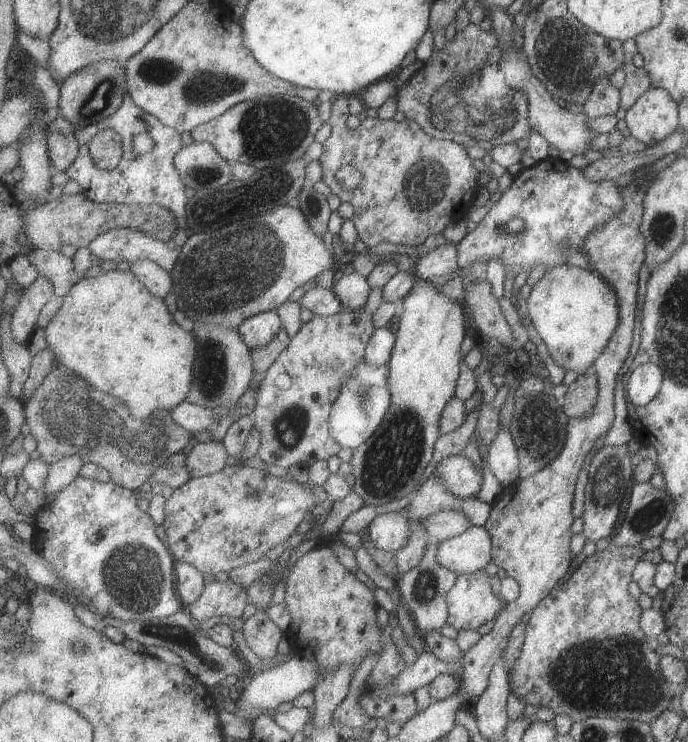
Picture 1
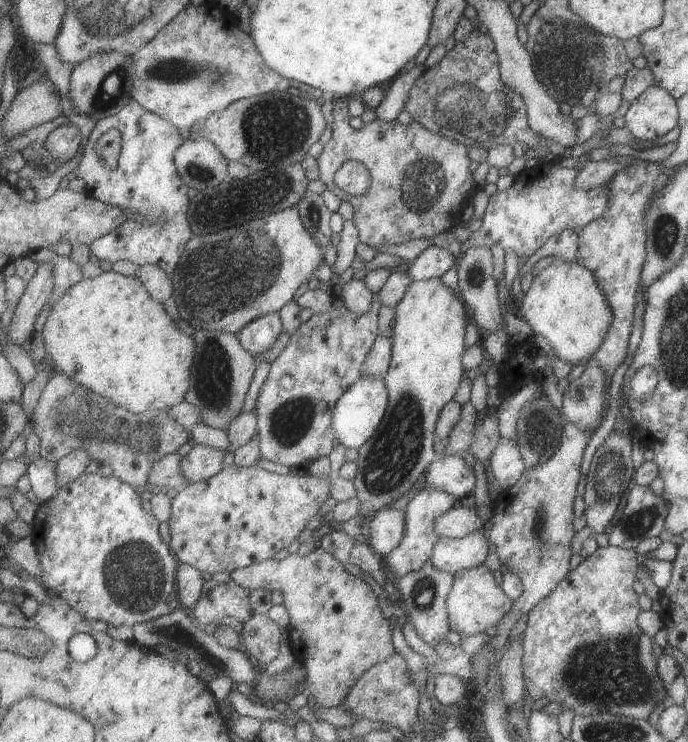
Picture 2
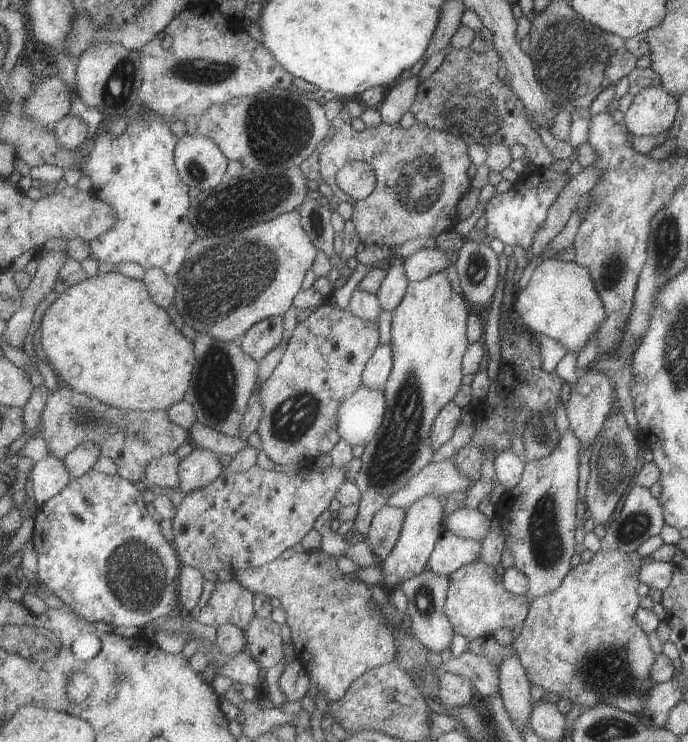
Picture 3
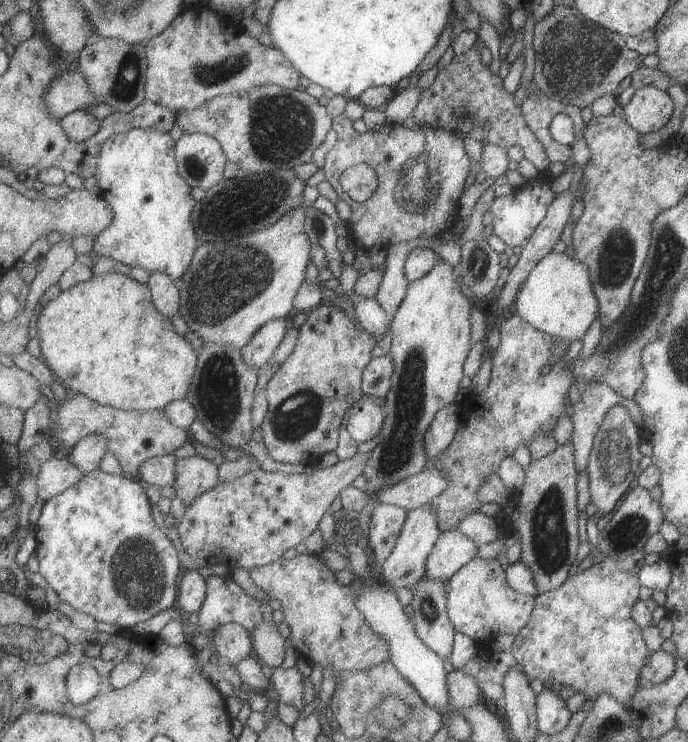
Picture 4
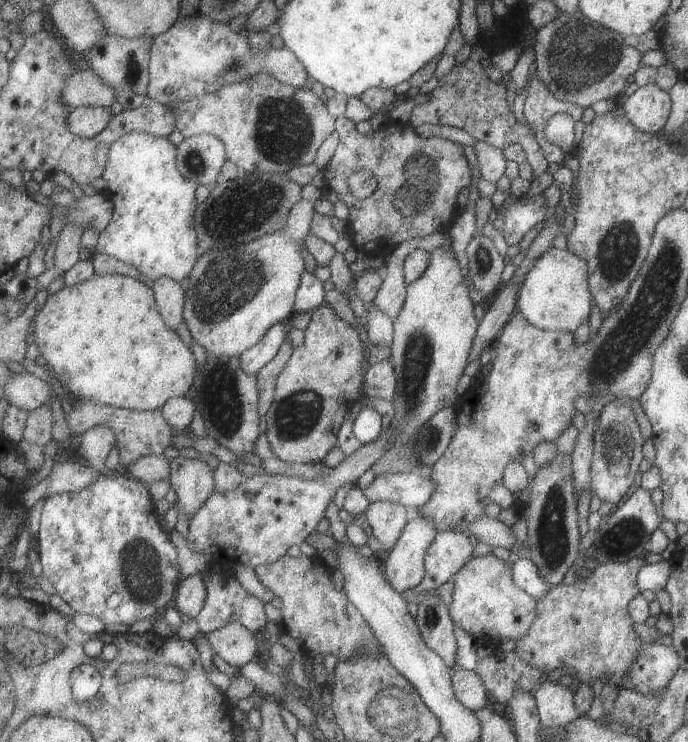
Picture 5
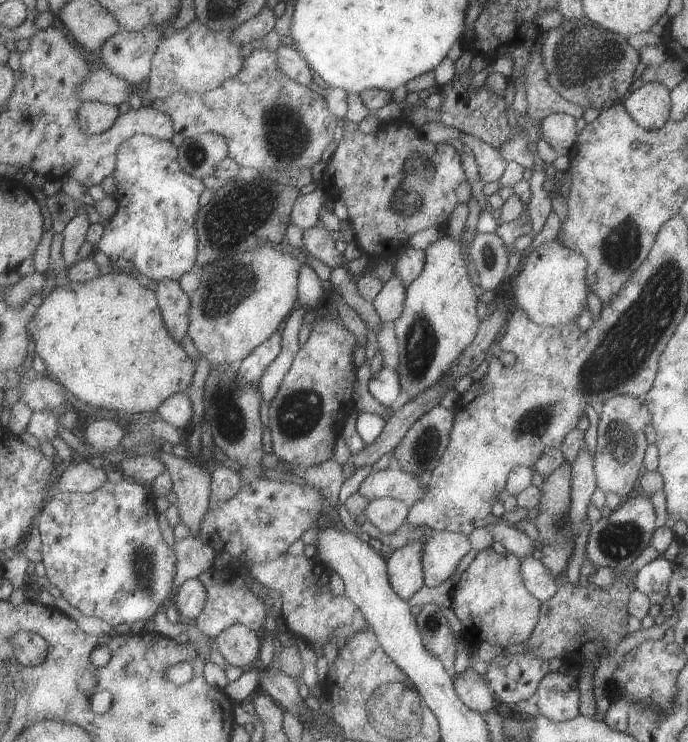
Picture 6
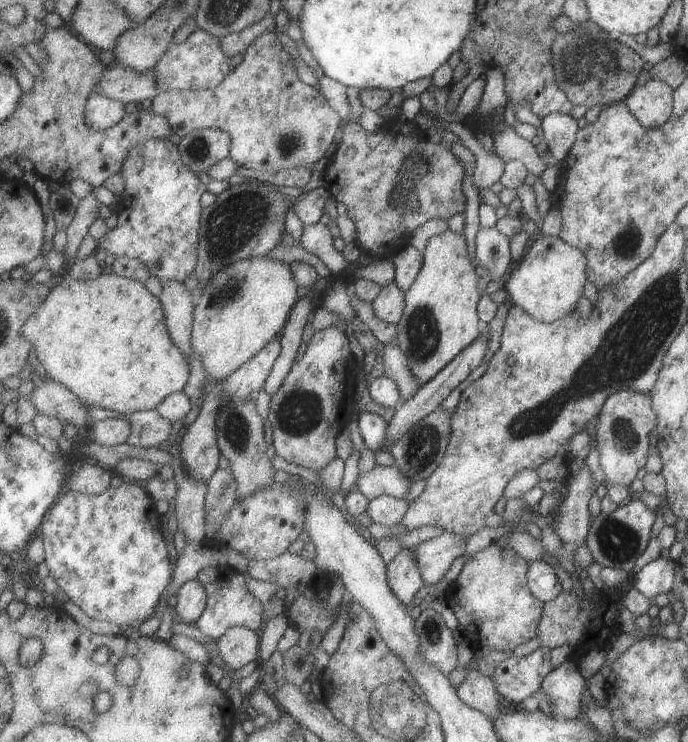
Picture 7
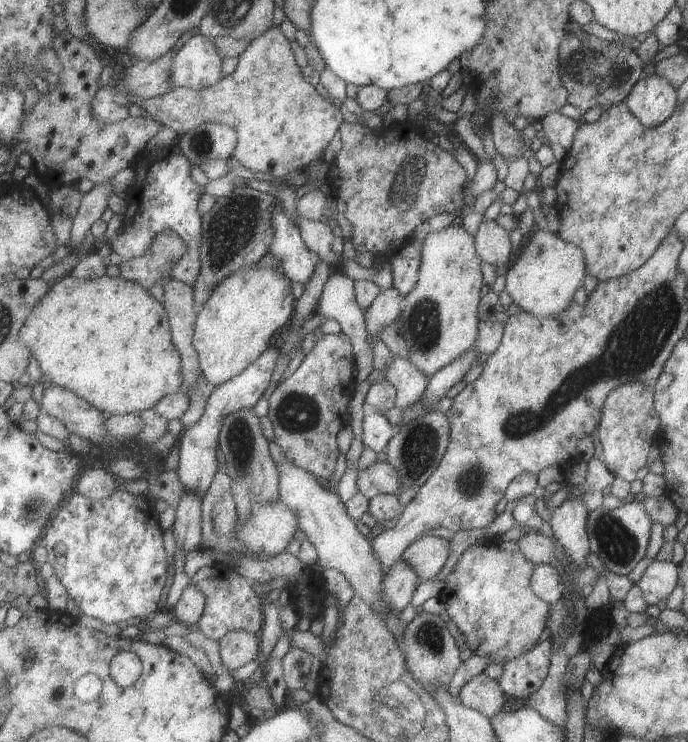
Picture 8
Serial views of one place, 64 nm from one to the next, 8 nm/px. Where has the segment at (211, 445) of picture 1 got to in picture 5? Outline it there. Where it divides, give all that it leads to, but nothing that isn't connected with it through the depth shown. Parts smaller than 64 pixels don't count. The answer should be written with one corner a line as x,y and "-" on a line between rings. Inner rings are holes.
173,457
171,487
177,494
177,505
186,518
192,519
216,490
215,470
199,459

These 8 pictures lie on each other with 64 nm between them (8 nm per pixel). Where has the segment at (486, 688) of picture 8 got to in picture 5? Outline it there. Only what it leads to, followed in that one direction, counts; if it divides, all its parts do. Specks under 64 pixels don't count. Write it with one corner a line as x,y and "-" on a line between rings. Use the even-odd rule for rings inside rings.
467,669
453,673
454,689
457,698
472,711
484,709
487,706
489,694
485,691
485,682
480,674

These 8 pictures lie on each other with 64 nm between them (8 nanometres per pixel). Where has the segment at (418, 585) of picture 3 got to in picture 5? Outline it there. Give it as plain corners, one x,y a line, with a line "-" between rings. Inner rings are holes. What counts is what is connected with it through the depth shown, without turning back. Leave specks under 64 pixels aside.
423,594
418,605
416,621
425,642
440,654
451,668
458,660
458,640
455,634
456,622
450,608
447,608
438,596
427,594

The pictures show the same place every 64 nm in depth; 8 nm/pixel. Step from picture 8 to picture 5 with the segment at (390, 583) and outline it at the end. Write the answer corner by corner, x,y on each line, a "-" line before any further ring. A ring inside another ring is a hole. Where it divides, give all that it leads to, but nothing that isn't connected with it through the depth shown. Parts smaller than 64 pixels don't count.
411,515
396,547
385,559
385,573
393,588
401,594
415,588
425,578
425,557
438,533
433,519

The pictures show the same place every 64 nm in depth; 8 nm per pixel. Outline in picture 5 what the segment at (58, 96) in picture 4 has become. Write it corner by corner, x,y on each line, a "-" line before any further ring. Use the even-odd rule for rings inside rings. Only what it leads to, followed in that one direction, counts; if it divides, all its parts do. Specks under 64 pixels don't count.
91,68
77,71
68,80
64,99
72,110
82,106
109,107
118,102
115,89

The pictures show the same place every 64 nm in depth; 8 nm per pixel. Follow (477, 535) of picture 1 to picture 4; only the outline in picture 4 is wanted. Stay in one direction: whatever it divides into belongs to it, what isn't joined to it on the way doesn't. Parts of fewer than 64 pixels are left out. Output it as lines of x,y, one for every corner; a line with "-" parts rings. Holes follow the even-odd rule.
443,530
429,555
428,573
425,577
438,581
450,581
461,568
477,557
478,544
463,532

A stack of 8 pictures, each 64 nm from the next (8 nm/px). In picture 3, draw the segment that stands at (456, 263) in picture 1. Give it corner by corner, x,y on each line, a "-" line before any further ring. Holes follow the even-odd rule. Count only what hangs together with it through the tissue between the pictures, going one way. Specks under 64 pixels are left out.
421,247
414,249
406,260
406,271
411,281
422,281
450,265
441,249

